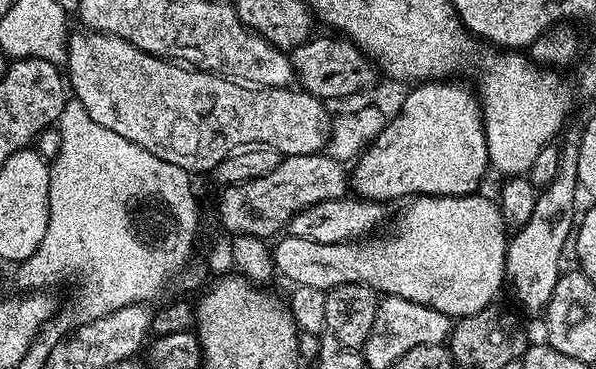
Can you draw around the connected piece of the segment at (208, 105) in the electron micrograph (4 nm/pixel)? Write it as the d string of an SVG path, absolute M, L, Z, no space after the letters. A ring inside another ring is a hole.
M90 30L72 31L67 42L65 76L74 99L89 110L93 122L101 122L113 134L129 138L137 146L181 166L187 172L210 173L220 162L240 148L264 144L273 146L284 156L313 156L324 151L329 135L328 105L313 94L295 86L285 88L252 88L236 84L214 72L200 72L190 66L176 64L174 60L162 60L148 52L137 50L129 42L104 32Z

